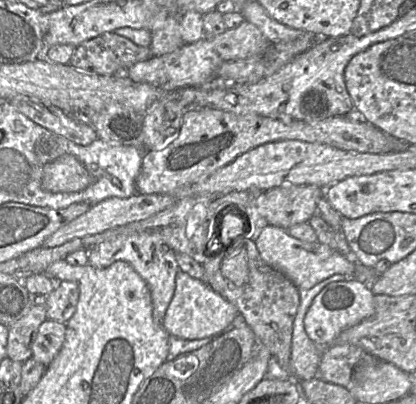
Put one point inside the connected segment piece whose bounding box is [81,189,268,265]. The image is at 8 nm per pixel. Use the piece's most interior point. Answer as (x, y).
(191, 226)

